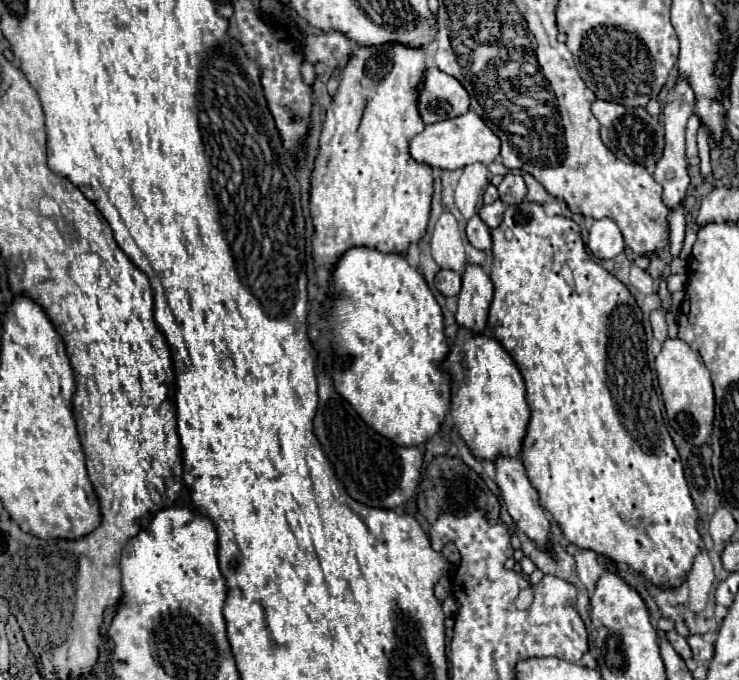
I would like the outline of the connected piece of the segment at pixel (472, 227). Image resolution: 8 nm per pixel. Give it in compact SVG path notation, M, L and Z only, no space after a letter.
M472 215L468 219L468 225L466 225L466 235L468 235L468 241L476 247L476 249L490 249L492 247L492 239L490 239L490 229L488 225L478 217L478 215Z

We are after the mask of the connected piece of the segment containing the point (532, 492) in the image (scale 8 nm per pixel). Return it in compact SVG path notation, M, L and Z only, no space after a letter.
M500 455L500 457L494 459L494 469L496 469L496 483L498 483L500 491L502 491L502 499L504 499L506 507L508 507L510 517L518 525L518 529L522 529L540 547L548 547L550 545L550 521L546 517L546 511L538 503L538 491L532 487L520 457L504 457L504 455Z

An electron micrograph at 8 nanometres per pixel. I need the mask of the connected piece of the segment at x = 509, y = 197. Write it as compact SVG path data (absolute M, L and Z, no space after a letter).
M506 175L504 181L498 185L498 191L500 191L500 199L506 205L518 205L518 203L522 203L524 197L526 197L526 193L528 193L522 175Z

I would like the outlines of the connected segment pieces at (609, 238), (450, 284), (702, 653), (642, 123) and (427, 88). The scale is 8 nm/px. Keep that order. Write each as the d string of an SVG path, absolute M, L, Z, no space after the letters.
M612 219L594 221L588 235L588 249L598 259L612 259L624 251L624 239Z
M448 269L438 271L436 277L434 277L434 285L436 285L436 289L438 289L444 297L454 297L454 295L458 295L460 283L462 283L462 277L460 277L456 271L448 271Z
M690 635L688 637L688 645L692 649L692 657L694 657L696 663L706 663L714 655L714 645L704 641L702 635Z
M596 101L592 105L594 117L600 121L600 133L602 141L618 159L626 163L638 163L646 167L650 173L654 171L658 159L664 153L664 127L658 117L652 117L644 107L626 107L620 103L610 103L610 101Z
M432 43L427 47L431 51L426 57L426 71L418 97L418 111L424 125L464 115L470 109L470 97L466 95L466 89L436 66L433 46Z

